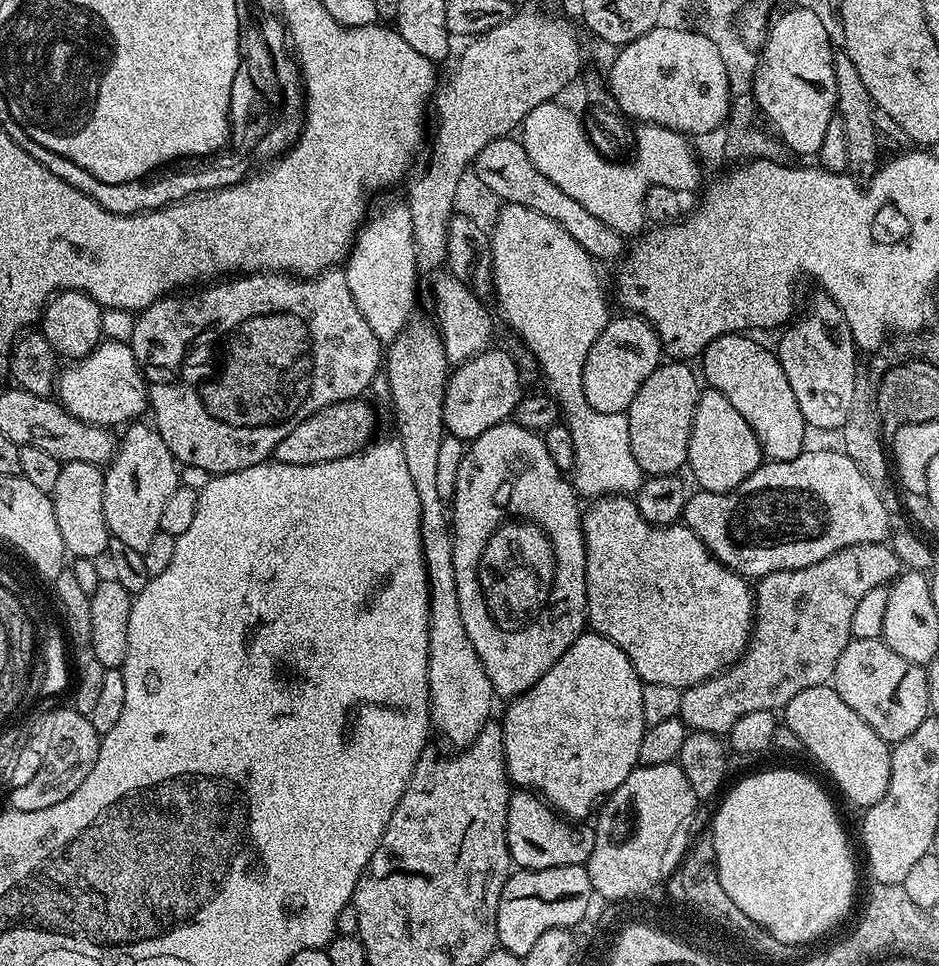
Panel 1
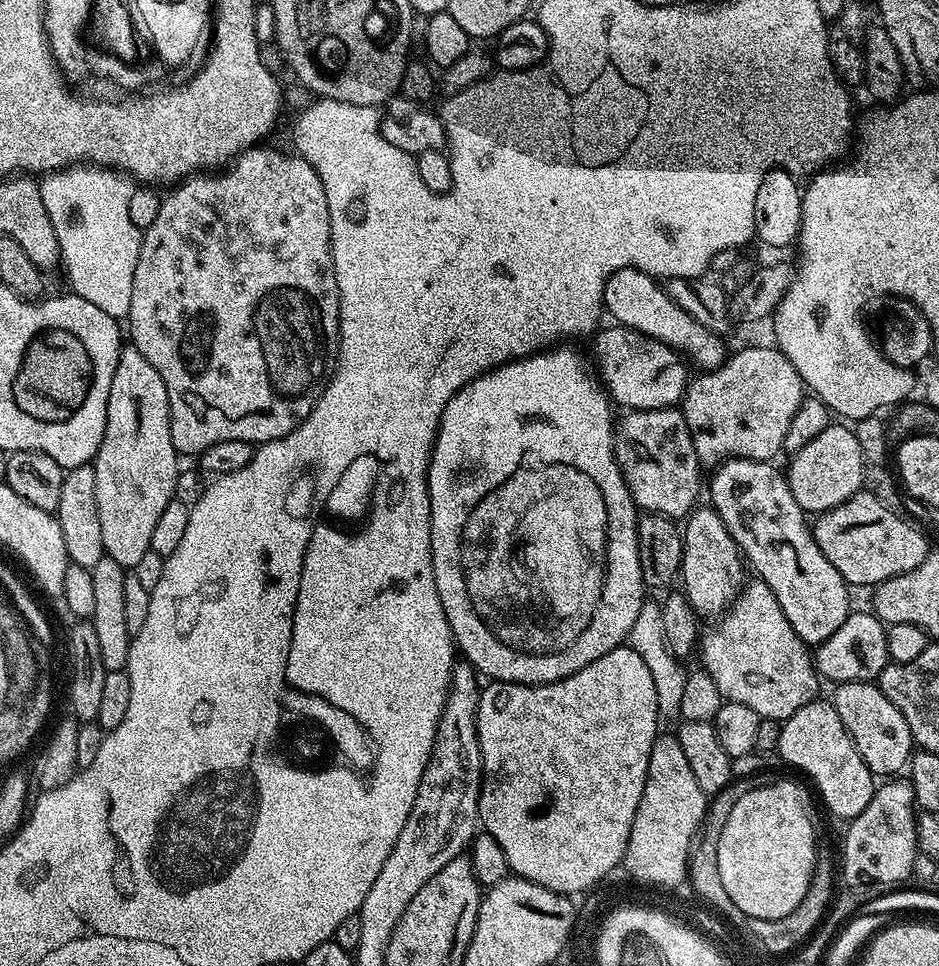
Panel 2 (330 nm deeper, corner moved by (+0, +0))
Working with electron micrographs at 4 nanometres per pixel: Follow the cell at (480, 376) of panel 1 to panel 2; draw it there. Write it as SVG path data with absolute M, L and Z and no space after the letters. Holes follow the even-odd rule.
M601 327L595 333L596 341L592 344L592 352L596 355L595 371L598 376L600 371L599 379L609 397L619 407L621 404L621 409L638 412L679 405L690 379L685 357L646 334L629 328L611 327Z

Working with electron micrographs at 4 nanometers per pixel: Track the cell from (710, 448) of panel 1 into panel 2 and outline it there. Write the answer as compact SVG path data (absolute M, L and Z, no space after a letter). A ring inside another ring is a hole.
M840 422L829 423L818 438L806 442L802 450L791 457L786 467L788 486L794 494L794 502L805 514L828 512L834 506L842 506L855 492L861 491L863 482L863 458L858 438L851 427ZM847 427L847 428L843 428Z

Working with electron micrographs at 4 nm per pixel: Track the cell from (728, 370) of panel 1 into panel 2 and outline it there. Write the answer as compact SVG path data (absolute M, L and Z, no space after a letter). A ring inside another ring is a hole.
M623 268L610 274L604 287L604 306L607 315L612 315L616 319L613 321L619 327L641 332L670 346L674 351L687 357L693 365L696 363L697 369L717 368L726 359L724 344L720 341L723 339L717 333L706 330L702 322L694 322L694 318L690 318L686 310L679 308L670 298L670 294L666 294L663 287L642 270Z

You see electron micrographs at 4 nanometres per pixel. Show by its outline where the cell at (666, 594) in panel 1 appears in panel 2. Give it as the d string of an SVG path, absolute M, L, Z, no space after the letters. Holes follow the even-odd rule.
M749 579L732 601L732 607L716 622L705 636L703 633L699 637L698 657L704 663L701 664L703 671L708 673L714 686L718 686L721 697L727 703L750 706L750 710L754 710L761 720L783 722L821 695L822 677L816 670L813 653L809 645L798 638L794 626L786 622L786 614L782 614L782 606L778 606L778 598L774 598L774 590L770 590L765 580Z

